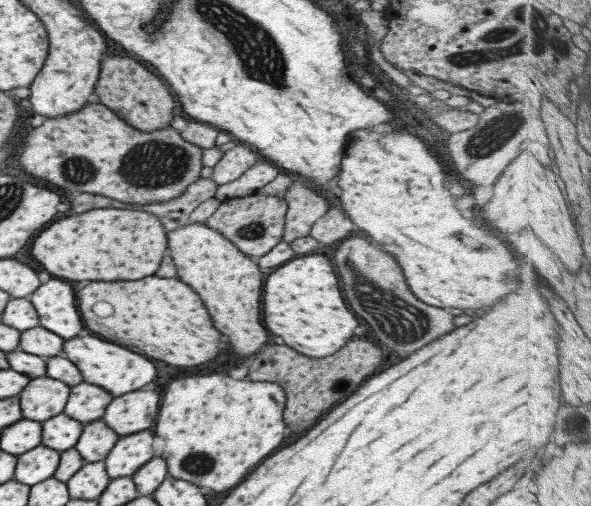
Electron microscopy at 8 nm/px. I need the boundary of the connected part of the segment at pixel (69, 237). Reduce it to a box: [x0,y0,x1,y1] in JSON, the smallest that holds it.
[32,209,166,281]

